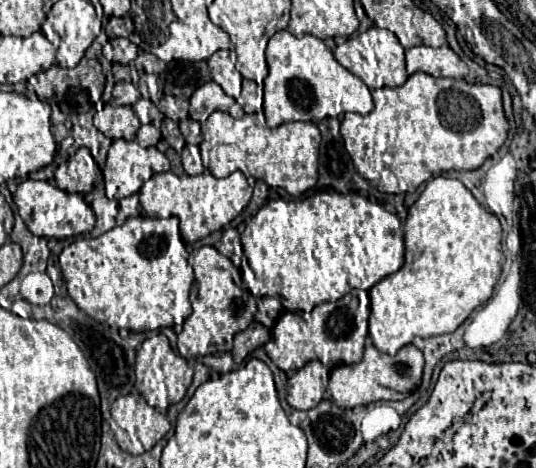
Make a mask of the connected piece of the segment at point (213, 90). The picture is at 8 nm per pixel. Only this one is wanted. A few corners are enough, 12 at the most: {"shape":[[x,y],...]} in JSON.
{"shape":[[207,82],[191,96],[189,116],[205,122],[215,110],[245,112],[219,84]]}

